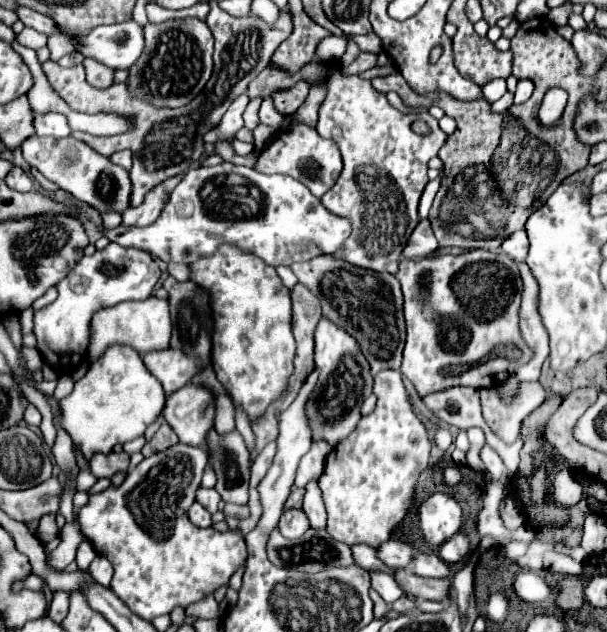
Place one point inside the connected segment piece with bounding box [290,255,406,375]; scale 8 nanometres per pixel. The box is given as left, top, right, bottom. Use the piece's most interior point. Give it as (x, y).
(367, 304)

